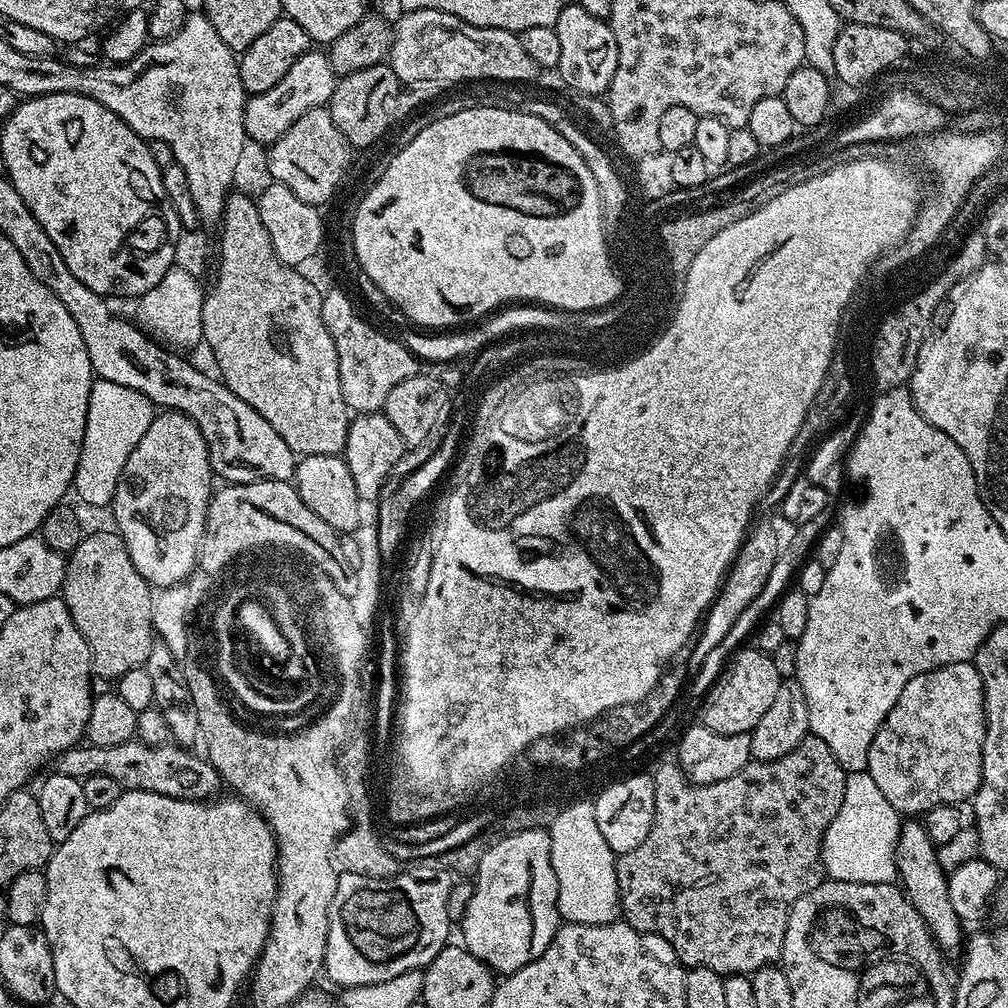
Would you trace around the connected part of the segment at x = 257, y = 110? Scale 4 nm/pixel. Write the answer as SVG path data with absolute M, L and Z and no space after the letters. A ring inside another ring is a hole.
M309 50L286 70L282 82L270 86L270 90L262 90L257 96L249 95L244 102L244 134L247 139L270 146L302 118L310 110L327 105L336 89L337 75L324 50ZM320 51L320 52L316 52Z

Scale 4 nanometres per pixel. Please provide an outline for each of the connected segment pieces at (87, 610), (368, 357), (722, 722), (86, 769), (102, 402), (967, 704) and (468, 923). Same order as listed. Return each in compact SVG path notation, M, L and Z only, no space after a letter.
M99 532L85 536L84 541L67 557L64 566L64 587L62 599L70 610L74 626L86 638L92 651L92 667L97 677L115 681L122 674L135 668L143 668L150 658L150 650L154 643L152 626L152 597L153 589L146 578L138 574L130 554L122 542L120 533Z
M332 288L322 296L322 322L330 330L330 338L334 338L334 346L338 350L338 378L342 386L342 398L353 413L379 412L383 409L386 398L398 382L406 382L406 378L417 375L422 364L416 355L395 335L387 336L379 332L372 324L367 324L356 313L347 291L339 292Z
M755 646L746 647L732 652L723 671L702 697L704 705L700 708L699 723L716 734L752 733L754 726L758 726L762 714L766 714L766 709L774 703L774 697L778 695L778 686L782 679L771 655Z
M133 738L122 742L122 746L77 746L61 752L55 757L55 764L59 775L82 782L94 774L106 774L106 778L114 778L121 789L130 792L153 792L166 798L205 802L221 795L222 781L213 764L203 755L195 756L192 750L172 742L150 746Z
M93 379L82 450L72 479L75 495L82 502L90 502L93 506L111 505L126 460L134 454L134 446L138 446L142 434L150 430L153 415L152 401L138 394L138 390L118 386L118 382Z
M963 660L950 666L938 666L926 674L918 674L906 682L898 702L886 714L874 742L870 742L870 758L866 771L874 778L878 790L894 810L908 818L929 812L934 806L971 801L982 782L982 746L986 734L984 720L984 687L975 663Z
M531 828L516 832L513 836L503 836L488 851L486 858L482 858L474 873L474 898L470 898L470 906L466 906L466 914L458 922L458 928L464 935L463 947L474 954L474 958L491 968L493 973L517 972L519 968L538 958L538 954L542 954L546 946L550 946L561 923L558 878L550 862L550 838L547 831L543 828Z

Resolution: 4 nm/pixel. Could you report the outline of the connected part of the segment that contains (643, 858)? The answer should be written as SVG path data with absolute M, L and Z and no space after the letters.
M809 734L790 754L782 754L782 758L774 758L770 762L752 760L744 768L738 770L730 778L714 781L713 784L695 785L684 775L681 767L675 763L664 764L655 769L654 782L654 826L650 826L650 834L646 834L646 842L638 846L638 850L623 853L616 861L616 877L620 891L620 911L623 919L634 930L649 932L666 942L675 950L680 963L685 969L705 968L714 970L719 976L748 976L760 968L775 965L782 954L782 942L786 938L786 922L792 904L802 898L814 886L825 879L824 861L820 858L820 847L824 841L830 822L834 822L834 814L838 814L838 806L842 806L842 798L846 794L846 773L838 766L838 758L822 742L822 738Z

